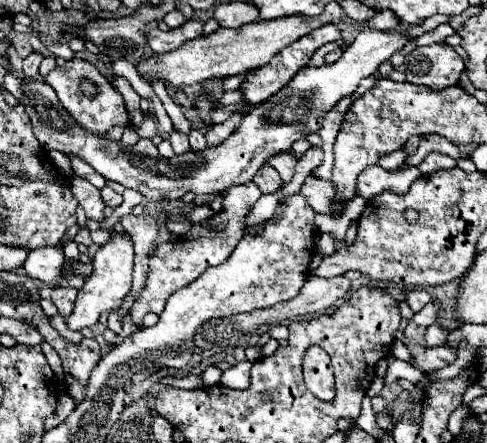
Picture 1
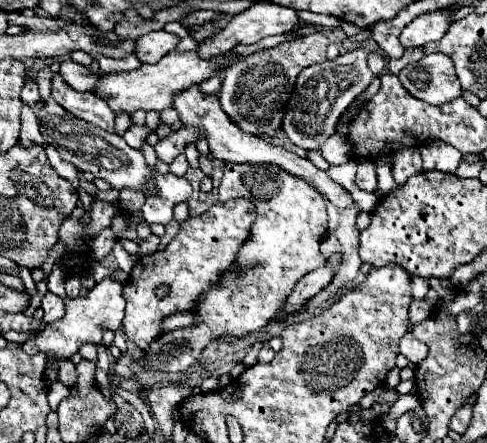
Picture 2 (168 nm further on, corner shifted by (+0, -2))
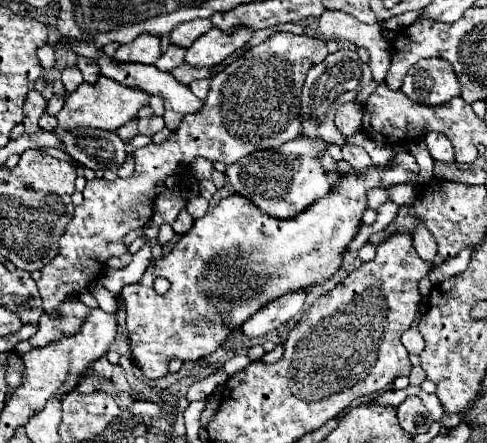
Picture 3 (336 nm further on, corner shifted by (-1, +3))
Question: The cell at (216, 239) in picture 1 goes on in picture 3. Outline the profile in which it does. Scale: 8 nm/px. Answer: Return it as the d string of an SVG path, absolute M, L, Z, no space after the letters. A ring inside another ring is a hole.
M402 151L394 155L386 167L374 165L366 171L352 169L350 173L344 173L326 197L312 203L312 207L308 207L294 219L274 219L258 211L258 207L254 207L254 203L250 203L242 195L230 195L222 199L202 219L194 221L192 229L180 237L180 241L168 255L150 263L142 281L126 285L122 289L134 363L140 367L144 377L160 379L168 373L168 363L174 359L198 361L214 353L218 347L224 345L228 335L236 331L246 319L250 319L258 309L262 309L264 303L272 303L274 299L286 295L286 291L300 291L302 287L310 291L312 287L322 285L338 271L348 243L358 233L362 213L368 209L366 193L374 187L392 187L416 179L418 163L408 151ZM156 277L164 277L170 281L170 289L166 295L154 293L152 283Z

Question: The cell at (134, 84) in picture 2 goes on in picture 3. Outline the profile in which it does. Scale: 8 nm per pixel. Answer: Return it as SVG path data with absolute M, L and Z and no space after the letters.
M100 77L96 85L82 83L74 93L70 93L64 101L62 111L56 115L56 119L58 119L58 127L62 127L64 131L72 131L78 127L94 127L94 129L104 129L104 131L116 131L118 127L122 127L124 123L134 119L136 113L144 105L148 105L148 101L150 101L148 93L144 93L140 89L122 87L120 83L114 83L112 79Z

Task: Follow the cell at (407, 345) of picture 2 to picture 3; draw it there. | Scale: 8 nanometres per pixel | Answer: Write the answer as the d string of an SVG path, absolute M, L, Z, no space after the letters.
M416 327L408 329L404 335L402 335L402 345L408 349L408 353L412 355L420 355L422 349L424 349L424 339L420 335L420 331Z

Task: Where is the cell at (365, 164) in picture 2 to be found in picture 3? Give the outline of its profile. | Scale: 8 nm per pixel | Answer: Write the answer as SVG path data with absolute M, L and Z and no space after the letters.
M342 145L342 155L344 155L344 161L348 161L358 171L364 171L372 165L370 155L358 145Z

